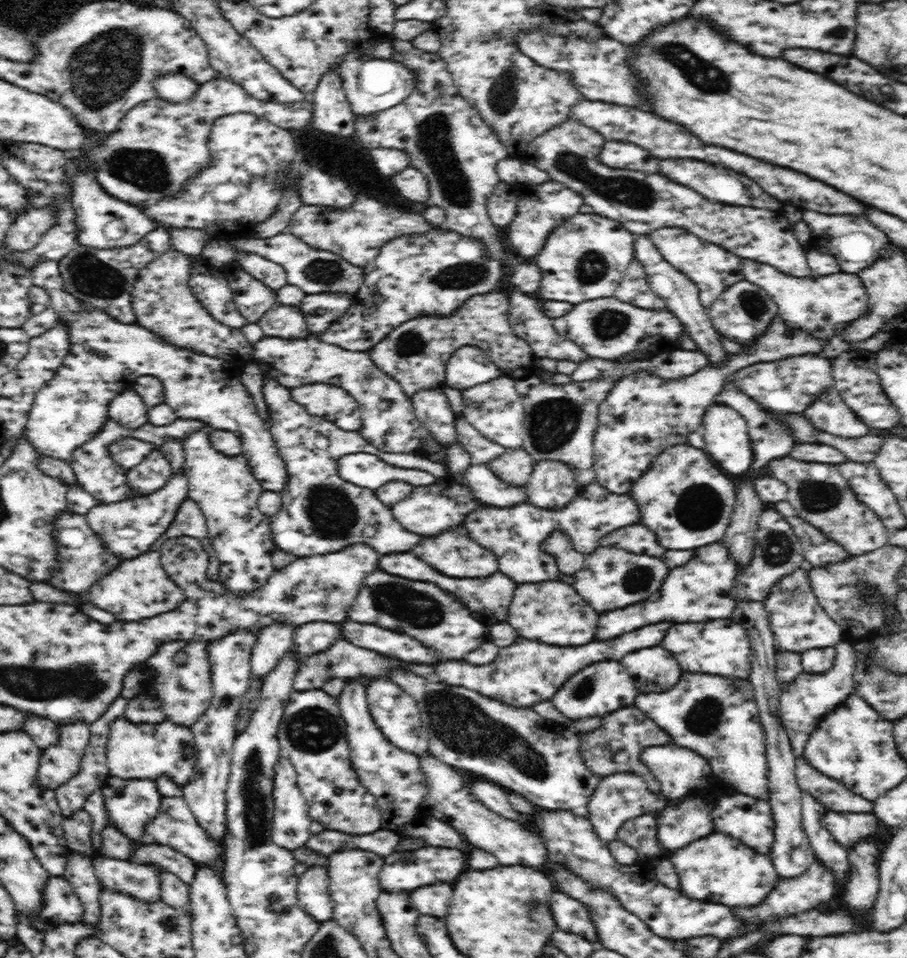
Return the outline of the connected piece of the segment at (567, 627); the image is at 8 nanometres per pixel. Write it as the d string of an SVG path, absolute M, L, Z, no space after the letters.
M558 579L519 584L509 608L506 622L516 629L519 636L528 640L538 640L552 646L582 646L592 642L596 636L598 614L588 608L572 585Z

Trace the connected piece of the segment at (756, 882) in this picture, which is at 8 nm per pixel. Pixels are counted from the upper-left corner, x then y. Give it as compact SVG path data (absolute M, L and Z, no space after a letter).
M718 832L689 843L669 859L678 873L683 894L726 906L759 906L780 879L769 855L758 854L740 840Z

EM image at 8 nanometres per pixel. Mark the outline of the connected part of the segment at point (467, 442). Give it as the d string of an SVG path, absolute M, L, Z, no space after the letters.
M464 416L455 418L456 431L458 433L458 443L462 443L464 449L472 457L472 465L486 465L494 458L502 456L506 449L496 442L486 439L480 435L472 425L470 425Z

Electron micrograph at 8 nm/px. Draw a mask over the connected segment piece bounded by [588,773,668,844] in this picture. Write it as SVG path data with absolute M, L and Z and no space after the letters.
M617 773L602 778L597 790L591 797L588 806L588 820L592 823L596 835L608 844L617 839L618 829L624 821L649 814L660 814L660 808L666 807L668 799L665 796L652 793L642 779L642 776L631 773Z

